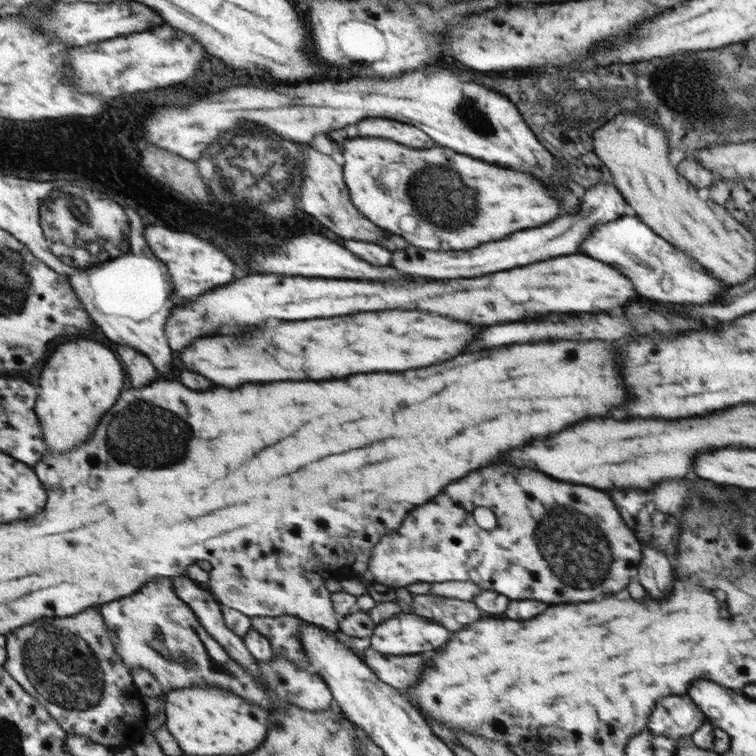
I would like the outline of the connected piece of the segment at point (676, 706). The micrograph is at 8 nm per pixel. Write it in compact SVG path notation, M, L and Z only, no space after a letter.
M683 694L683 696L669 696L667 700L659 700L659 704L655 704L650 712L646 730L649 730L653 735L663 735L677 740L679 737L689 737L701 725L701 721L705 720L706 717L703 712L699 710L696 704L693 704L691 698L686 694Z

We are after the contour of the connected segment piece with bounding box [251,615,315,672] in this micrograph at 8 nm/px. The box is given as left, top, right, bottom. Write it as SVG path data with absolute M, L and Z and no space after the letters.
M297 615L255 616L251 622L253 630L261 632L271 641L276 656L287 658L301 670L315 671L301 640L301 628L306 620Z

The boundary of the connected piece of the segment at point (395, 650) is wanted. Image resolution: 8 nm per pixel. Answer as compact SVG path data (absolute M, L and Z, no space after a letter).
M399 612L374 625L369 636L371 648L381 654L414 655L441 646L447 638L445 628L431 624L419 616Z

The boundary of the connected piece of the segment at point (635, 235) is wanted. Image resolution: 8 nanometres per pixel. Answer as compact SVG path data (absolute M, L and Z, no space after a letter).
M624 215L617 220L607 222L605 226L597 226L591 236L581 246L587 256L595 256L595 260L607 260L607 264L615 264L615 268L623 268L639 294L671 304L711 304L727 287L723 281L715 279L711 273L699 266L691 255L676 249L670 242L663 240L649 226L634 215Z

